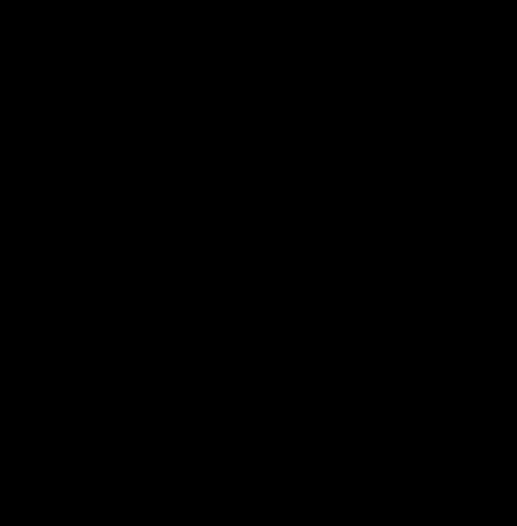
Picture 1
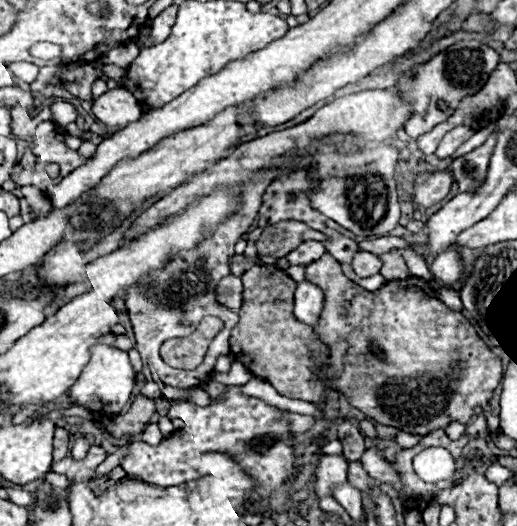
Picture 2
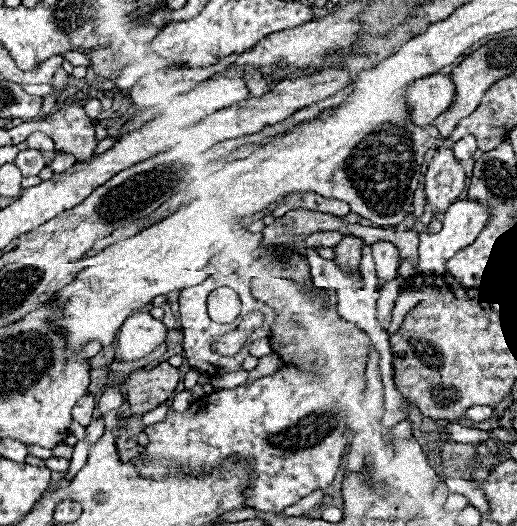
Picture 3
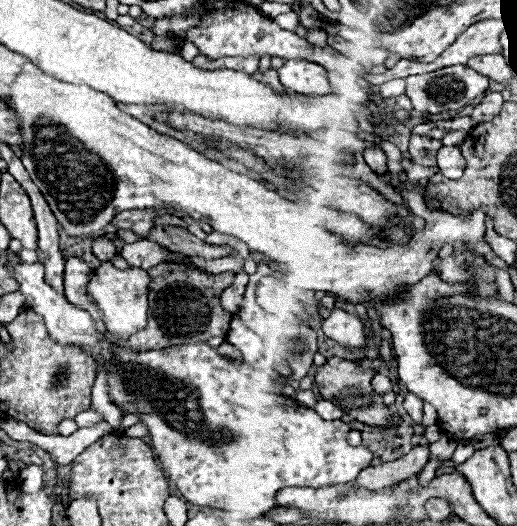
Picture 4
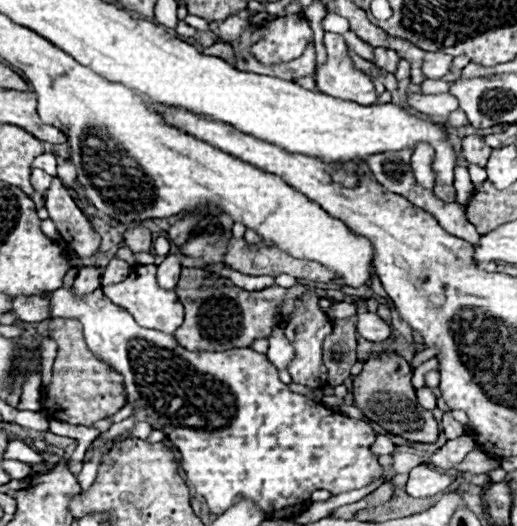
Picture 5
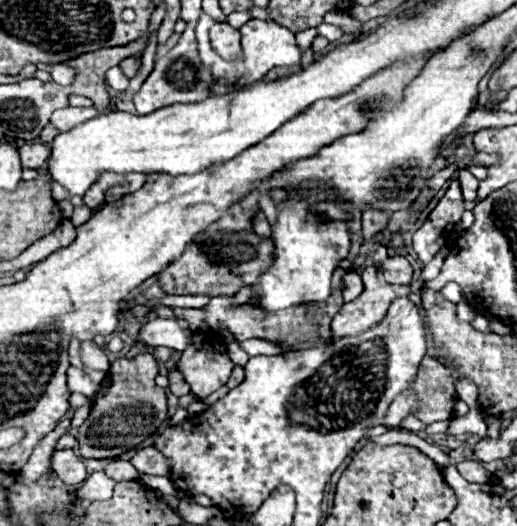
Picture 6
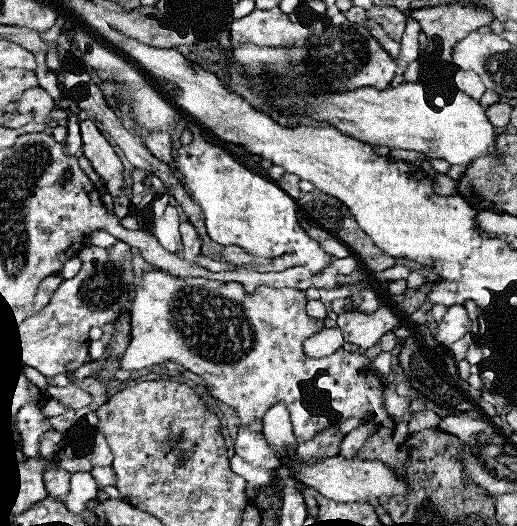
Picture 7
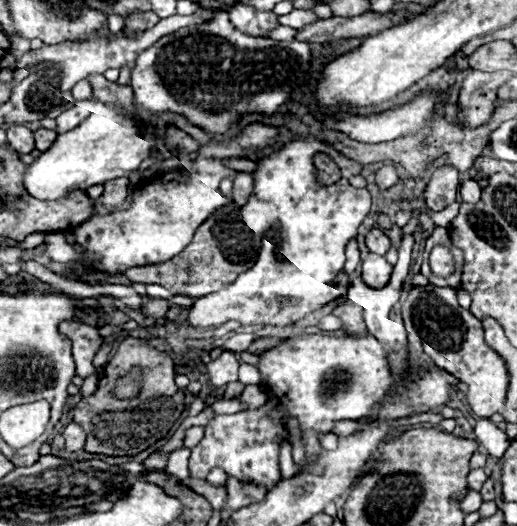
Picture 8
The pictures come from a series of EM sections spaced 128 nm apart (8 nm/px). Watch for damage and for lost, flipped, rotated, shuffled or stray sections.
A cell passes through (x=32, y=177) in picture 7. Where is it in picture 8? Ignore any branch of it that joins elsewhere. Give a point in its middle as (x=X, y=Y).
(x=498, y=235)

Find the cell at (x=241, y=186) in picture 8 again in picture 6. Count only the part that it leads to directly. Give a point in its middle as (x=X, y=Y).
(x=264, y=229)

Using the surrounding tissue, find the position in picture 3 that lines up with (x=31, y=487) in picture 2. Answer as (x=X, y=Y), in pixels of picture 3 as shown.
(x=53, y=448)

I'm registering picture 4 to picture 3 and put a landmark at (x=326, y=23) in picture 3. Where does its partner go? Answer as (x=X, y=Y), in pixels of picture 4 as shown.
(x=119, y=35)

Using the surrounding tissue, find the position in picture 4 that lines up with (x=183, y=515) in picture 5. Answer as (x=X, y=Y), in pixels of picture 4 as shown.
(x=158, y=509)

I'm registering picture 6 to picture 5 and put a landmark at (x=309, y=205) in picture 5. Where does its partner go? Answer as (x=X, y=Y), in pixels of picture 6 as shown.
(x=203, y=212)

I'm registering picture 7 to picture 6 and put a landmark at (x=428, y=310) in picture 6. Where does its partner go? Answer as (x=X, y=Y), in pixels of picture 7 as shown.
(x=118, y=253)

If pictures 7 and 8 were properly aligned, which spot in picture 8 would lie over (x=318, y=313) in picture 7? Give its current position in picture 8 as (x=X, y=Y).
(x=243, y=374)

